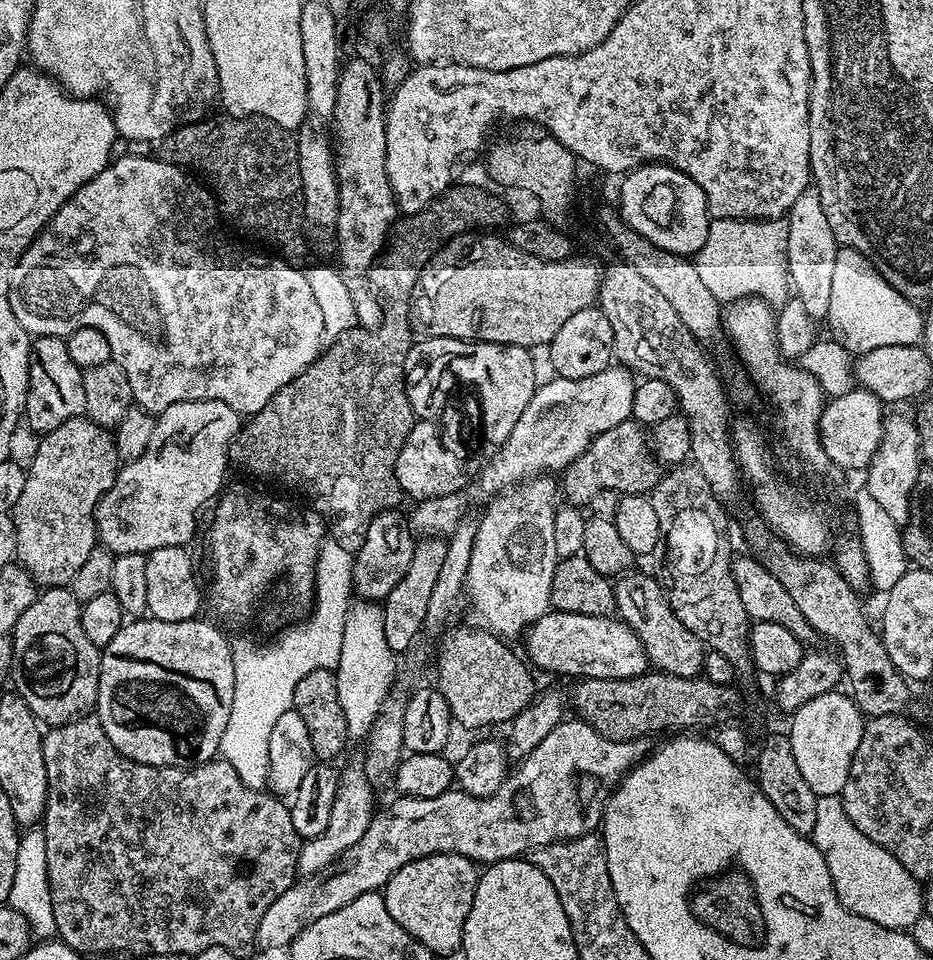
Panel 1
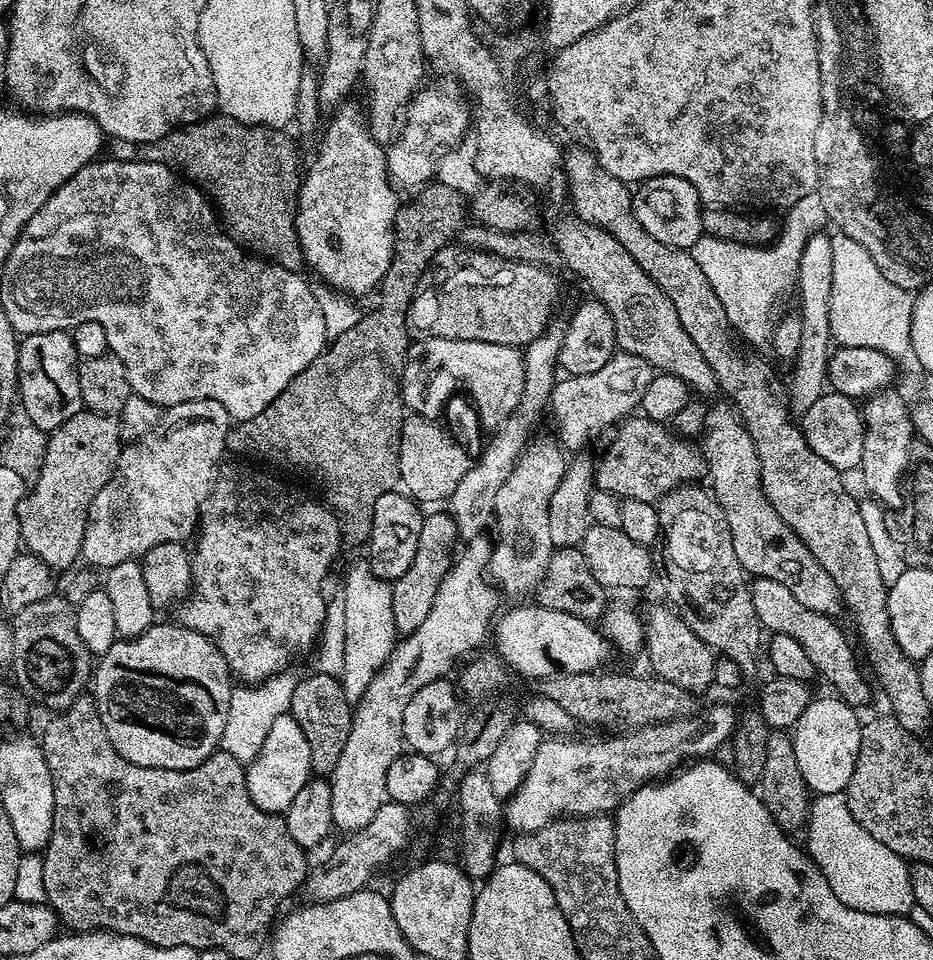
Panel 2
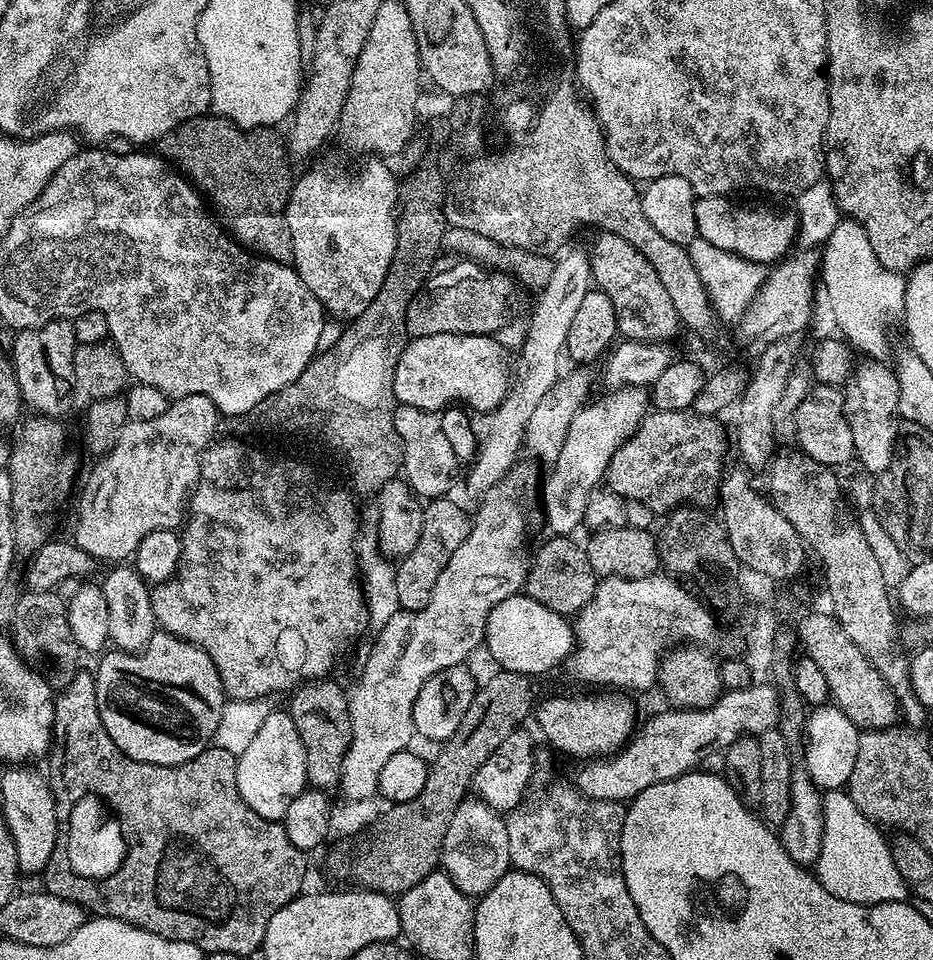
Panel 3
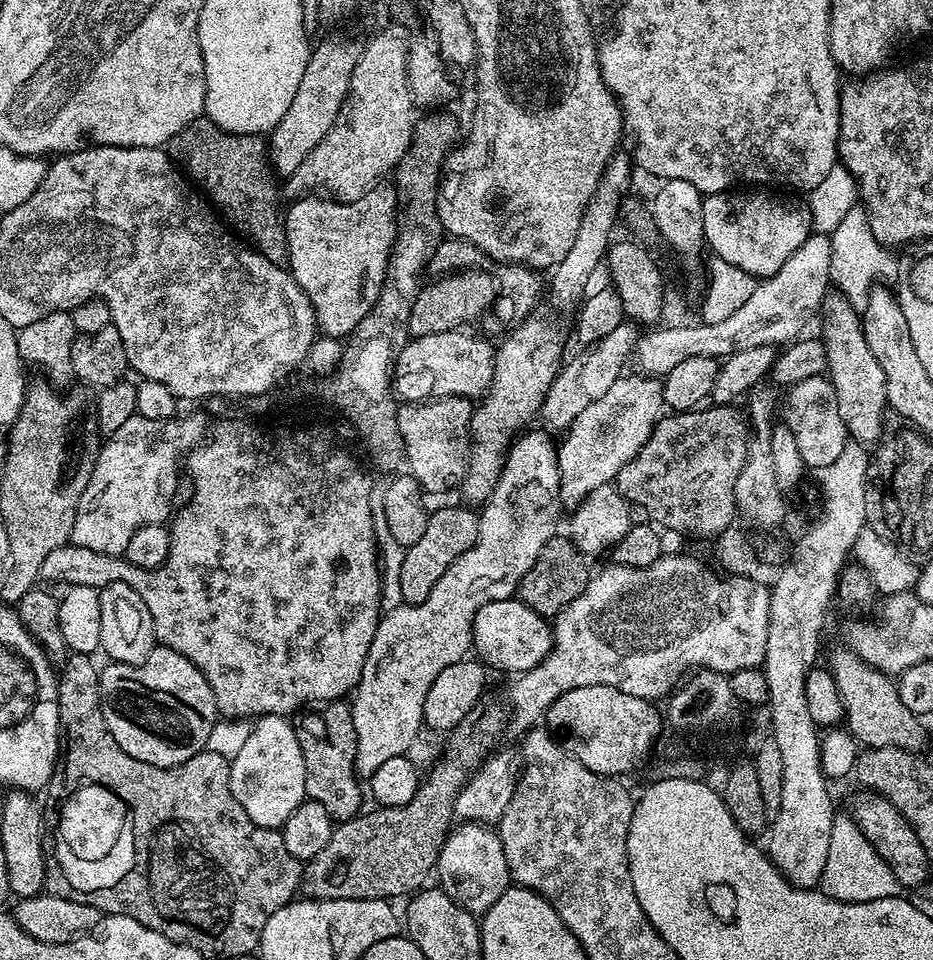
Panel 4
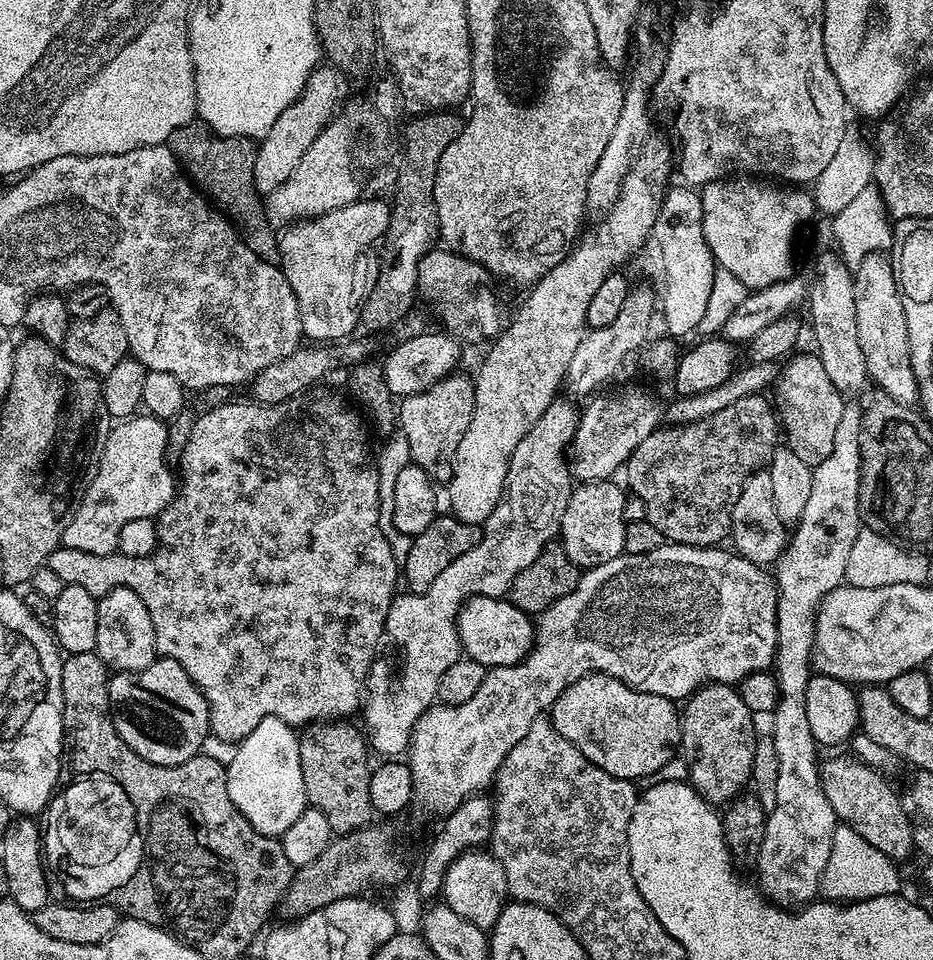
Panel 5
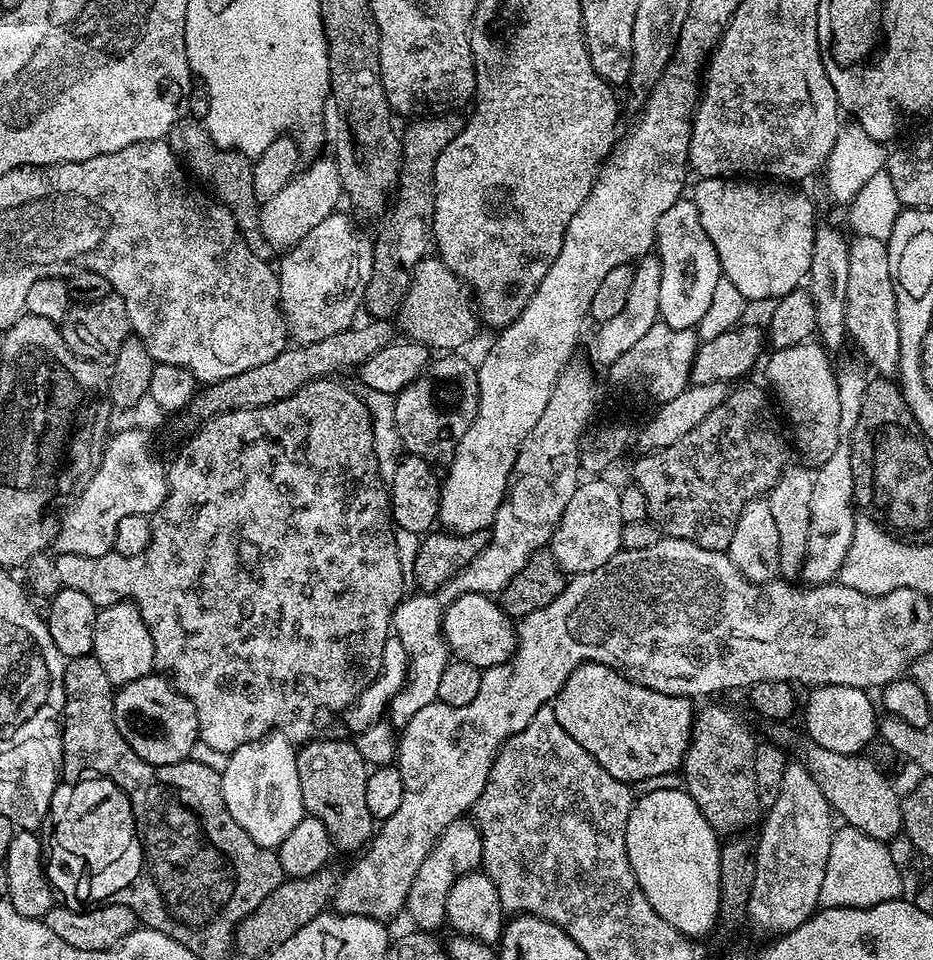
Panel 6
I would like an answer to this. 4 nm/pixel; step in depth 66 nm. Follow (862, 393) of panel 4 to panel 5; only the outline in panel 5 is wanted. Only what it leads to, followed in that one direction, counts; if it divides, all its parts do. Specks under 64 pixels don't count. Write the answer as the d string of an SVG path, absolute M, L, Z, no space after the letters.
M824 250L816 260L816 277L810 280L810 295L806 300L808 316L812 319L812 336L816 339L815 355L819 356L830 382L848 398L869 387L870 377L862 346L858 346L858 322L854 319L853 271L835 251Z

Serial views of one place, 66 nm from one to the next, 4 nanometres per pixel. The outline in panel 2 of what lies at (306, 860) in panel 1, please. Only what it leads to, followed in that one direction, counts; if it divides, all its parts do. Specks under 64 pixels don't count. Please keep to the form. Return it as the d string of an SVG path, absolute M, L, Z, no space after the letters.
M484 534L463 545L464 553L462 548L453 559L446 578L442 578L438 594L434 594L434 606L430 606L430 614L426 614L422 624L409 636L400 636L395 641L388 660L374 674L366 692L355 705L350 738L346 738L346 746L330 777L330 814L333 825L339 831L341 828L344 834L357 832L366 826L374 814L378 814L381 806L389 803L386 770L390 770L390 762L394 762L394 758L405 747L402 718L410 698L414 698L422 686L447 677L448 671L466 652L473 653L476 650L474 648L487 636L489 639L497 615L498 597L497 589L488 577L492 546L493 541Z

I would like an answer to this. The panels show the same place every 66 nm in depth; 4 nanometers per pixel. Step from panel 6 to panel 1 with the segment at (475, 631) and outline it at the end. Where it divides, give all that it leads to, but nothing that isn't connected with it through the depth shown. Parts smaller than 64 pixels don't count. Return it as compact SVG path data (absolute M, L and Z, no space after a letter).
M550 610L529 626L527 659L544 672L586 679L634 678L649 671L648 655L634 630L619 618Z

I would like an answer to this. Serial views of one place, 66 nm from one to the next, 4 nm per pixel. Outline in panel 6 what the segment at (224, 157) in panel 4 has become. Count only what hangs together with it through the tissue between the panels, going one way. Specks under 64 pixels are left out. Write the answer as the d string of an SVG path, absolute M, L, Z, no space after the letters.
M182 118L178 122L174 122L174 126L169 130L166 139L181 165L186 166L187 171L215 199L228 207L230 214L236 219L236 225L246 242L246 246L250 246L250 250L254 254L258 254L258 258L271 261L272 256L274 256L274 249L270 246L270 242L266 242L260 229L260 206L262 202L258 198L254 198L252 160L243 156L241 152L235 152L232 148L219 148L212 141L208 129L199 119Z

